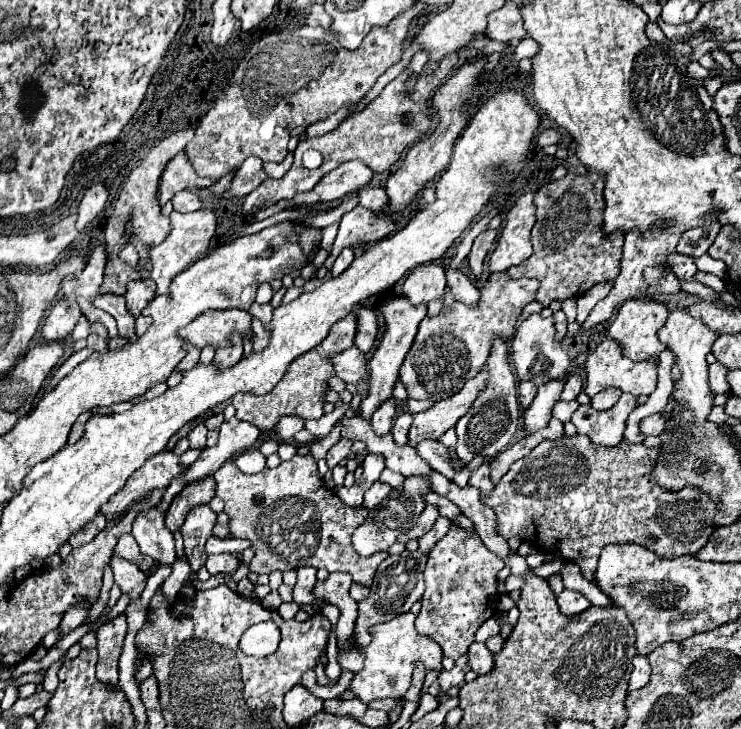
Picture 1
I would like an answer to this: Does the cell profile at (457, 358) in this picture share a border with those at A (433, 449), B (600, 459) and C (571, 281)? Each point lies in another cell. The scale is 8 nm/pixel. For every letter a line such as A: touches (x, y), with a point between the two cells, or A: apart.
A: apart
B: apart
C: touches (526, 277)

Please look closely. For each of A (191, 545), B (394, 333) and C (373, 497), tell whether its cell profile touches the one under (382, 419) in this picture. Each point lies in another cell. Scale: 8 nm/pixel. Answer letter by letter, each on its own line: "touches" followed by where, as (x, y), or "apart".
A: apart
B: touches (378, 406)
C: apart

